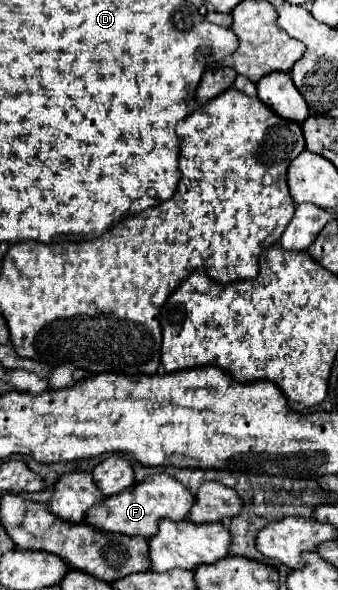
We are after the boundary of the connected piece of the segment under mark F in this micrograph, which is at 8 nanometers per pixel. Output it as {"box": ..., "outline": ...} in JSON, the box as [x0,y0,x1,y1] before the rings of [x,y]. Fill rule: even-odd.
{"box":[85,474,195,538],"outline":[[[153,474],[143,482],[123,490],[121,494],[107,496],[101,502],[93,504],[85,514],[85,522],[105,532],[149,538],[155,534],[159,518],[171,518],[171,520],[187,518],[187,512],[191,510],[191,502],[195,502],[195,496],[181,482],[177,482],[167,474]]]}

